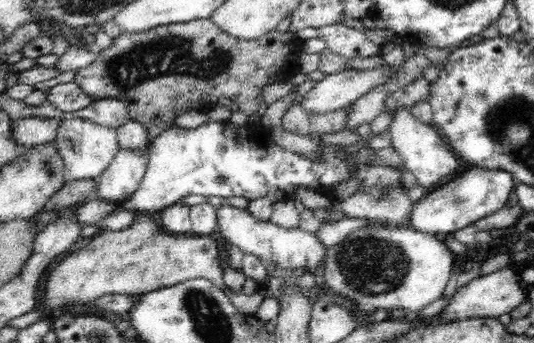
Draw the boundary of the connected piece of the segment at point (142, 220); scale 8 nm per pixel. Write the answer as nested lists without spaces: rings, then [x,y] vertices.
[[[142,213],[135,216],[130,227],[118,231],[102,229],[93,236],[92,241],[86,247],[78,249],[71,255],[66,253],[61,257],[61,260],[52,267],[52,271],[46,277],[39,308],[42,311],[60,311],[64,307],[80,308],[104,297],[104,295],[114,293],[116,295],[140,295],[140,293],[145,294],[192,278],[210,280],[222,289],[225,287],[222,280],[223,269],[220,249],[214,239],[198,235],[170,235],[154,219],[154,215]]]

